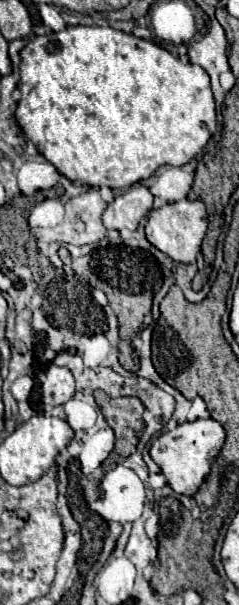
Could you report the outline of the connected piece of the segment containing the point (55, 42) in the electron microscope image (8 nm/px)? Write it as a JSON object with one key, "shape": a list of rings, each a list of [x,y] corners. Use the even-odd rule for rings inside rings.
{"shape":[[[68,26],[62,32],[54,32],[54,34],[46,34],[46,36],[38,36],[34,40],[30,40],[20,50],[20,58],[22,58],[22,64],[20,64],[18,90],[22,92],[22,98],[18,102],[16,120],[18,120],[20,128],[24,128],[24,134],[28,136],[28,140],[36,144],[38,152],[48,162],[52,162],[62,176],[66,176],[72,182],[88,184],[92,188],[100,188],[100,186],[128,188],[140,180],[150,178],[164,164],[170,164],[170,166],[188,164],[198,152],[202,152],[202,148],[208,144],[212,132],[216,130],[216,106],[214,106],[214,98],[212,98],[212,90],[210,90],[210,78],[208,78],[206,70],[202,66],[182,62],[180,58],[174,58],[168,50],[164,50],[162,46],[158,46],[150,40],[136,38],[134,34],[126,34],[126,32],[114,30],[110,26],[108,28],[102,28],[102,26]]]}

